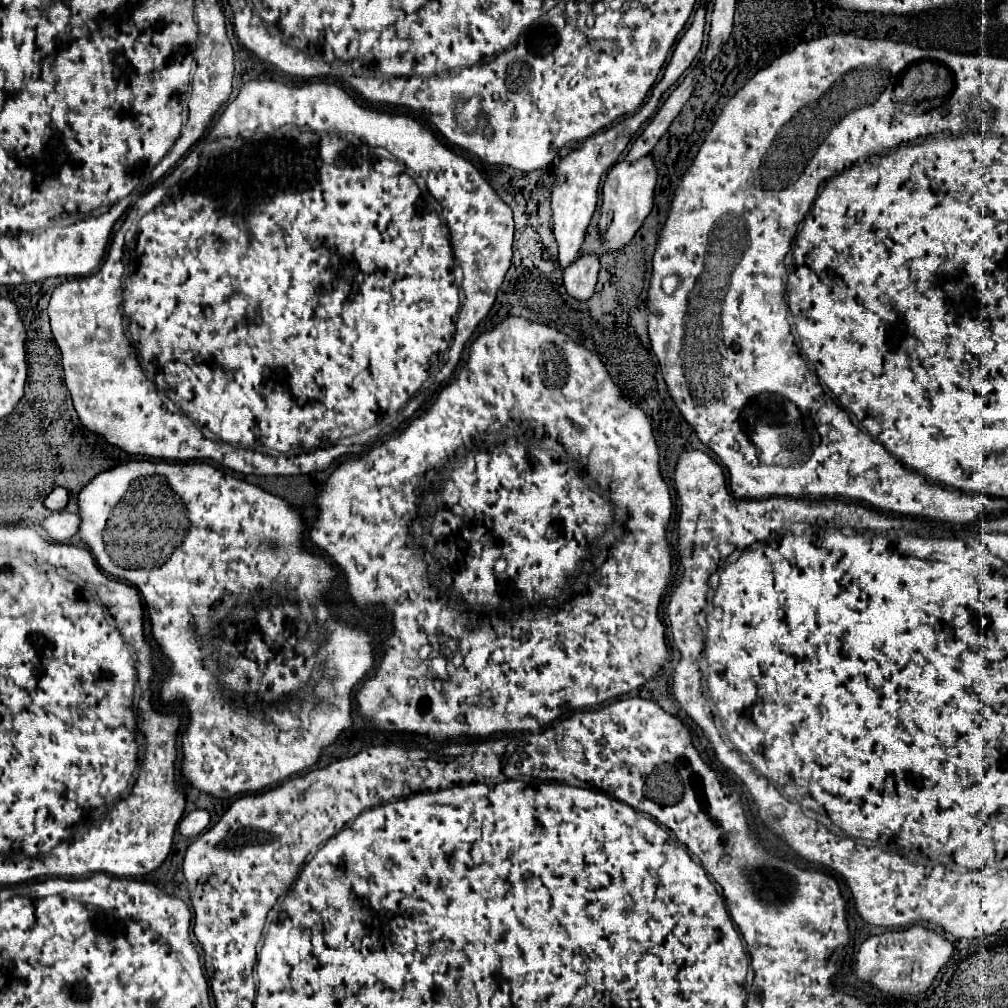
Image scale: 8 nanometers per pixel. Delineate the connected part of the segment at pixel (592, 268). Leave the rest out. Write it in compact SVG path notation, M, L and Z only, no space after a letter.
M582 256L574 264L564 270L564 286L566 292L574 300L588 300L594 294L596 278L598 278L598 258L596 256Z

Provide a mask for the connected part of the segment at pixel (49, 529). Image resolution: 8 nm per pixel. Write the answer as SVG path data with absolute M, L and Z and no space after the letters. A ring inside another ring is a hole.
M52 512L52 516L48 516L42 522L42 528L46 530L48 538L54 542L66 542L70 540L80 526L80 518L78 514L70 514L70 512Z

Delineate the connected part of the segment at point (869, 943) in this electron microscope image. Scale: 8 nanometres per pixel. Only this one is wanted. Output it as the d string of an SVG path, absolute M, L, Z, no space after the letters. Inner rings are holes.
M910 926L908 930L890 930L860 944L856 954L856 978L878 988L886 996L918 996L930 988L938 970L952 956L952 944L940 934L924 928Z

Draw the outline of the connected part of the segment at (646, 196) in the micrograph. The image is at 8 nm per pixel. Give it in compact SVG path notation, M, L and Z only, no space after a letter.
M644 156L636 162L622 160L608 170L606 182L602 188L602 208L598 218L598 232L602 234L602 242L608 254L624 248L634 238L644 218L652 210L654 186L656 186L656 168L650 156Z

